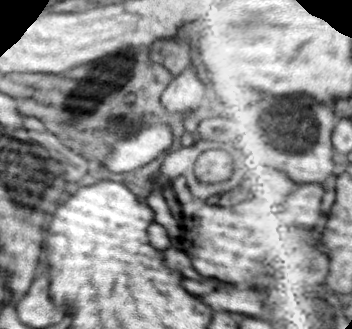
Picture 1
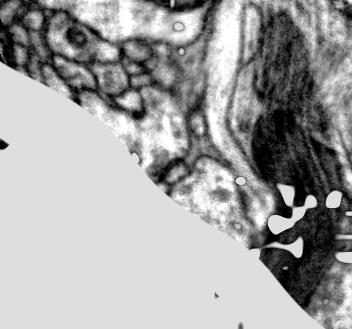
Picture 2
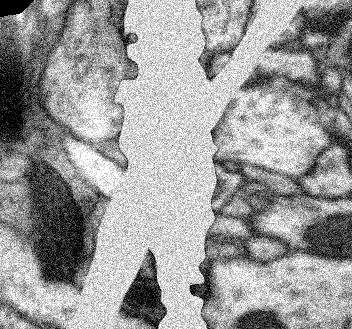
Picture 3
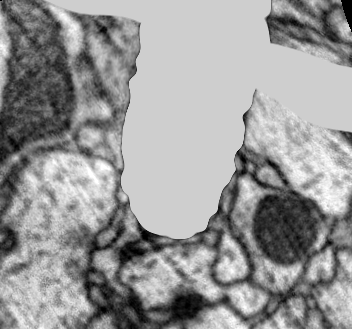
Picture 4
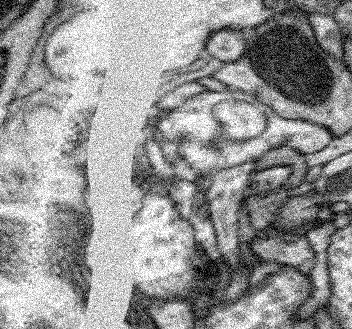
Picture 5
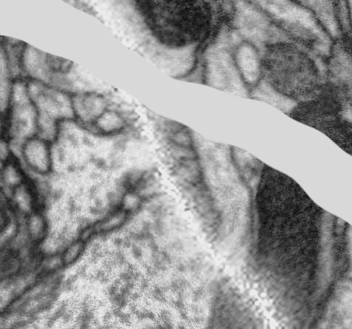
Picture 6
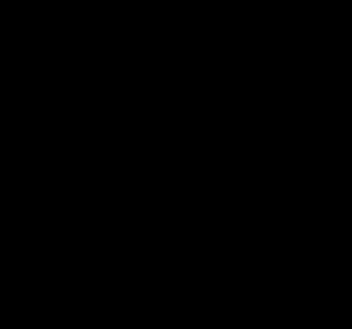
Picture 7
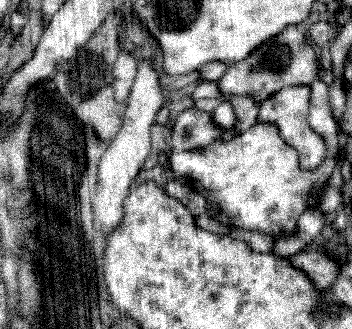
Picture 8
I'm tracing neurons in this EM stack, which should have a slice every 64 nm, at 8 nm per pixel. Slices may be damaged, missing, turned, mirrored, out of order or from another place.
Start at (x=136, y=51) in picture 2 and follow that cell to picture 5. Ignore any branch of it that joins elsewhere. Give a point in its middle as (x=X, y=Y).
(x=226, y=46)

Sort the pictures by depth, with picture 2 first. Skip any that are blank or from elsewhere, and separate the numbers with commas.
2, 6, 8, 3, 1, 4, 5

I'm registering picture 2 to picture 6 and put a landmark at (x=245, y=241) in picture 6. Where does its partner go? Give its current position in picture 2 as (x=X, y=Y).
(x=262, y=185)

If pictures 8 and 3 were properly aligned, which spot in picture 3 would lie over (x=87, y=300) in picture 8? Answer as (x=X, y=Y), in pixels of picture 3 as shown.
(x=22, y=67)

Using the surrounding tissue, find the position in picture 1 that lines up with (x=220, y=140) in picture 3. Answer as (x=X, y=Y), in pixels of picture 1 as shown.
(x=202, y=219)

